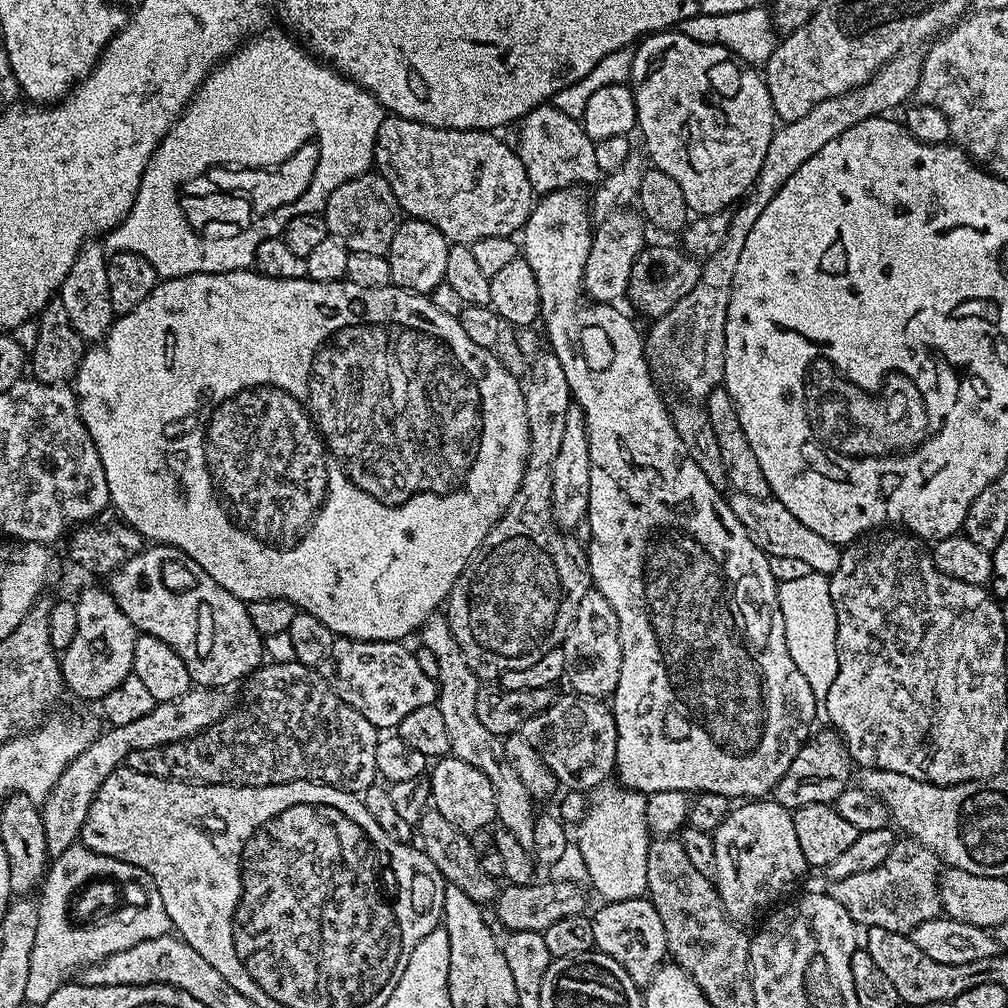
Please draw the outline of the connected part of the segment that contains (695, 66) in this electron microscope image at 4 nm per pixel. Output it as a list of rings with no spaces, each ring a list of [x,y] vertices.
[[[649,34],[643,37],[635,45],[634,60],[635,62],[632,63],[630,87],[636,95],[638,132],[644,135],[645,150],[643,149],[643,151],[647,153],[646,156],[651,161],[651,167],[668,172],[670,178],[674,178],[678,182],[678,186],[684,188],[686,202],[693,213],[705,216],[723,213],[725,211],[724,204],[730,203],[732,196],[737,196],[737,198],[743,197],[748,189],[752,187],[753,182],[756,181],[756,174],[762,170],[764,148],[770,146],[770,138],[774,131],[774,123],[772,124],[774,113],[772,111],[772,103],[770,102],[770,94],[764,87],[763,75],[758,74],[755,67],[749,66],[745,60],[740,60],[734,53],[724,51],[722,46],[717,44],[699,44],[694,42],[694,38],[686,38],[679,34]]]

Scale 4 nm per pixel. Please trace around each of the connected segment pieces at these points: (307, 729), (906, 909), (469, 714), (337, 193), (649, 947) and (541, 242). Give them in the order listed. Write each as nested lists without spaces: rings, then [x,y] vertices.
[[[295,658],[287,659],[281,664],[265,663],[247,677],[248,689],[244,696],[248,701],[240,709],[229,711],[218,722],[185,740],[163,744],[152,750],[129,752],[127,767],[163,780],[185,780],[187,784],[238,784],[242,788],[265,788],[267,784],[311,780],[340,788],[343,792],[364,793],[378,780],[374,762],[377,728],[366,722],[354,706],[342,702],[317,669],[299,664]]]
[[[900,838],[886,862],[874,866],[874,870],[862,870],[862,874],[850,874],[850,878],[831,881],[830,895],[846,906],[846,914],[850,914],[856,924],[911,934],[922,922],[941,915],[938,887],[941,871],[942,861],[937,853],[917,840]]]
[[[447,615],[432,616],[420,629],[418,639],[423,648],[431,650],[434,658],[438,658],[438,695],[435,704],[442,710],[442,718],[450,737],[451,755],[457,756],[462,762],[470,762],[470,766],[482,770],[482,774],[490,778],[490,786],[494,786],[496,820],[507,832],[514,834],[514,838],[518,838],[522,846],[531,850],[534,846],[537,805],[533,801],[530,790],[526,790],[522,778],[518,778],[514,766],[510,766],[510,761],[506,759],[503,739],[490,734],[490,730],[486,730],[486,726],[478,722],[478,710],[474,710],[474,705],[478,703],[478,690],[482,686],[482,681],[466,662],[450,630]]]
[[[375,170],[350,178],[350,182],[342,182],[342,186],[330,194],[322,215],[328,234],[338,237],[349,252],[379,256],[387,256],[390,242],[402,222],[402,209],[398,198],[394,198],[394,190],[390,190],[390,182]]]
[[[647,898],[601,903],[596,913],[591,913],[594,930],[595,951],[606,954],[634,978],[640,989],[645,989],[654,978],[654,974],[665,963],[668,956],[666,929],[662,927],[662,918],[654,910],[652,901]]]
[[[560,188],[557,192],[543,193],[533,203],[532,212],[522,229],[522,259],[530,262],[530,270],[534,270],[534,278],[538,278],[540,317],[542,325],[544,324],[548,331],[548,340],[552,343],[549,344],[550,351],[562,362],[562,370],[566,370],[566,382],[572,391],[575,407],[584,413],[584,425],[590,446],[590,498],[586,517],[588,575],[595,591],[601,592],[606,602],[614,606],[614,614],[618,614],[622,642],[622,674],[618,678],[615,692],[610,697],[610,707],[618,734],[614,772],[617,777],[620,775],[618,780],[623,787],[636,792],[651,794],[674,790],[689,794],[713,792],[726,794],[730,798],[764,798],[775,789],[782,774],[790,770],[790,762],[794,762],[798,750],[813,731],[812,719],[816,716],[816,708],[818,712],[818,702],[810,690],[810,684],[803,677],[802,670],[798,670],[798,666],[794,666],[794,658],[790,658],[790,650],[786,646],[786,626],[782,622],[782,610],[776,593],[778,585],[774,574],[770,574],[769,555],[753,542],[750,534],[746,534],[746,526],[738,522],[738,517],[734,510],[730,510],[721,489],[714,487],[710,478],[702,474],[702,469],[695,464],[694,458],[690,458],[686,442],[678,438],[669,405],[664,405],[664,400],[652,381],[654,376],[648,366],[648,357],[644,354],[646,340],[642,332],[640,334],[636,329],[635,319],[628,315],[625,320],[616,320],[621,311],[619,307],[586,302],[584,271],[586,258],[590,258],[594,230],[589,201],[580,192],[583,191]]]

